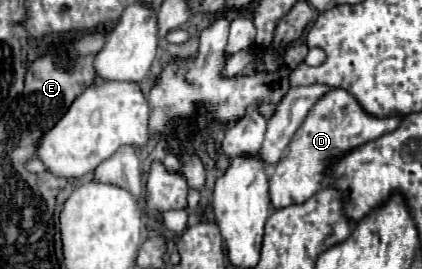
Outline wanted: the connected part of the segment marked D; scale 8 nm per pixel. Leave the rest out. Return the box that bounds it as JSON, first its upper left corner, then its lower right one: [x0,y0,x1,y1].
[270,88,402,208]

